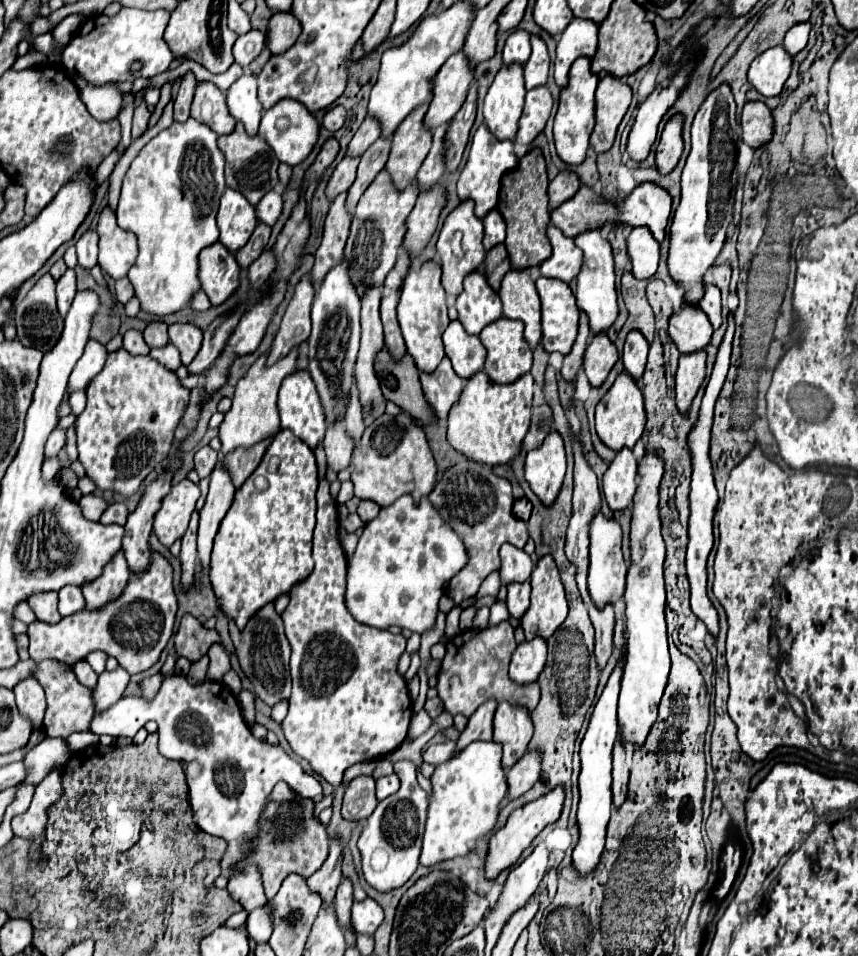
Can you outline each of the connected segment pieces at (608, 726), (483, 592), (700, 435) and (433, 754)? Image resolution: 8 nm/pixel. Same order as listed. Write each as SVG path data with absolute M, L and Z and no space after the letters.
M626 654L616 662L616 668L612 670L608 684L602 690L600 700L594 706L586 736L580 746L580 758L582 758L582 768L580 768L580 804L578 804L578 828L580 828L580 840L578 846L572 852L572 866L580 872L580 876L588 876L596 870L600 864L600 856L604 850L606 842L606 826L610 822L612 814L612 748L618 740L618 722L616 722L616 702L618 702L618 692L620 692L620 680L624 672L624 662Z
M492 572L492 574L482 582L482 586L480 586L476 598L480 598L480 596L492 596L492 598L496 598L496 596L498 596L498 590L500 590L498 572Z
M728 314L728 330L724 334L724 340L718 348L716 360L714 360L714 368L712 368L712 376L708 380L706 386L706 394L702 398L702 406L700 406L700 414L698 420L694 424L694 428L688 434L688 446L690 446L690 454L692 454L692 482L690 482L690 520L688 520L688 550L686 550L686 572L688 572L688 580L690 580L690 590L692 590L692 612L706 624L706 628L716 636L718 634L718 614L712 606L712 602L706 596L706 560L708 554L712 550L714 544L714 534L712 534L712 518L716 512L716 504L718 504L718 492L716 492L716 484L714 484L714 474L712 474L712 462L710 462L710 434L712 434L712 420L714 420L714 404L716 398L722 390L722 384L726 380L728 374L728 366L730 366L730 352L732 352L732 338L734 338L734 314Z
M446 740L443 743L431 745L422 753L423 760L435 766L445 762L451 757L456 743L456 741Z

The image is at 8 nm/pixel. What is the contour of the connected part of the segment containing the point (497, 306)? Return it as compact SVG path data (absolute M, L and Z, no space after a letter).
M470 272L464 280L464 290L456 298L458 320L468 334L478 334L486 324L502 316L502 302L498 292L490 288L484 272Z

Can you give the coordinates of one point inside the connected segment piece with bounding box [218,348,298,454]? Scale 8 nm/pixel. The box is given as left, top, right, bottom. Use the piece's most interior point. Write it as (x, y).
(253, 417)

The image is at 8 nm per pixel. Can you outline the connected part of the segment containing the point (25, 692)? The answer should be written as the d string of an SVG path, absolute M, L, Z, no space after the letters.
M33 676L20 680L12 692L16 696L16 704L18 704L20 714L26 720L30 720L34 728L40 728L47 704L44 689L38 680Z

